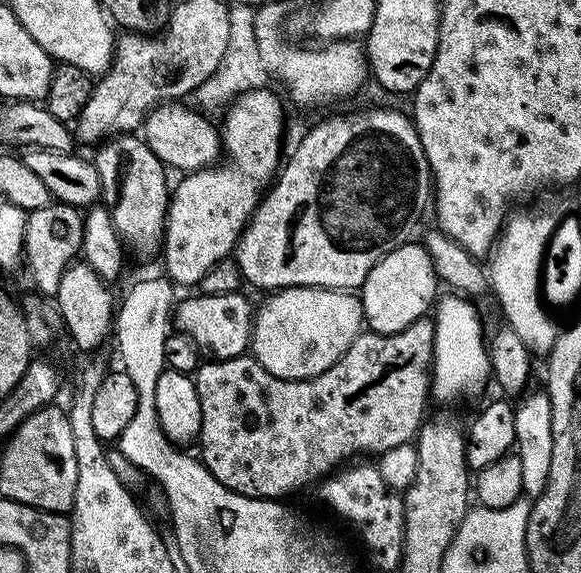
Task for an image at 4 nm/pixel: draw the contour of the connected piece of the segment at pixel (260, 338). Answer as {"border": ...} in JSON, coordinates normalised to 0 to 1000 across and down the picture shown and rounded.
{"border":[[[485,501],[480,508],[466,510],[456,522],[461,524],[449,536],[446,531],[437,543],[430,613],[454,642],[465,651],[472,651],[472,658],[485,658],[487,661],[532,661],[561,644],[568,644],[568,637],[580,634],[589,623],[589,616],[596,616],[599,604],[613,593],[614,585],[621,583],[623,572],[628,569],[627,534],[620,531],[618,513],[608,511],[599,504],[573,508],[570,501]]]}

